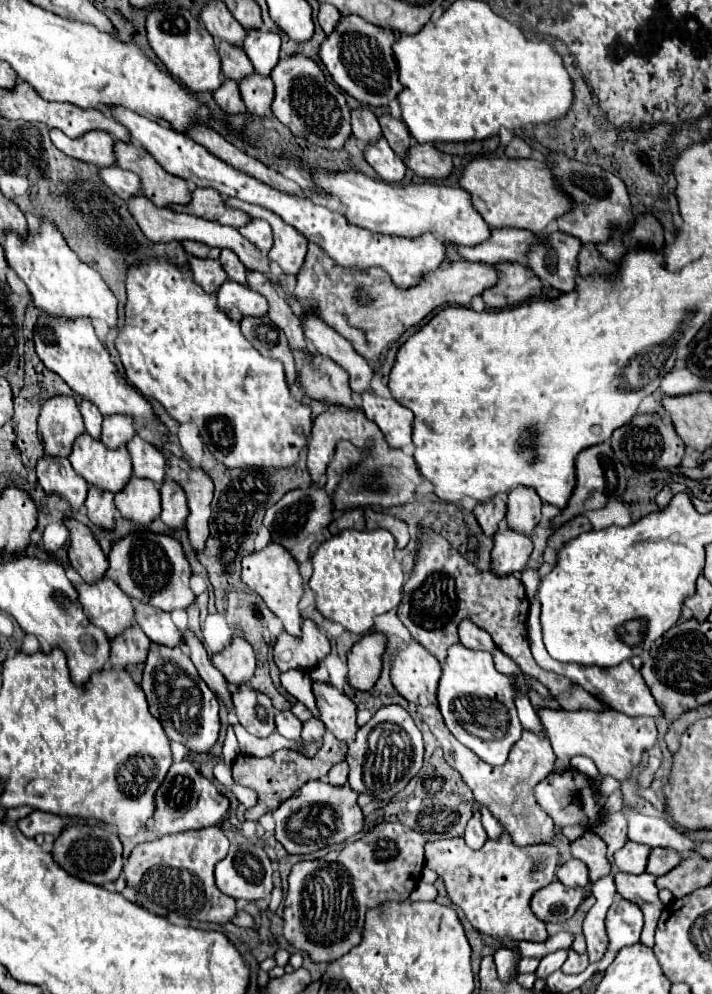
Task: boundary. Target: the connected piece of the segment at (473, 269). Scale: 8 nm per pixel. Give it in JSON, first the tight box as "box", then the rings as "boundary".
{"box":[293,243,497,373],"boundary":[[[315,243],[309,245],[303,269],[297,275],[297,287],[293,291],[299,299],[315,299],[319,303],[319,317],[331,325],[339,335],[343,335],[349,343],[353,343],[355,351],[365,357],[377,373],[383,349],[395,343],[409,325],[417,325],[425,319],[433,309],[443,305],[463,305],[467,307],[475,295],[481,295],[497,281],[497,273],[491,265],[457,261],[447,267],[439,267],[437,271],[427,273],[419,279],[417,285],[409,289],[399,289],[387,273],[381,269],[375,271],[347,271],[341,265],[335,265],[323,249]]]}

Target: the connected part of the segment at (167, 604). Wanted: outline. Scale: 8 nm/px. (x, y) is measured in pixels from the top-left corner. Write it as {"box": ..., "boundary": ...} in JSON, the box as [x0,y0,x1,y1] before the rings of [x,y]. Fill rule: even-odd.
{"box":[105,527,195,611],"boundary":[[[145,527],[133,529],[111,543],[109,569],[105,575],[113,579],[131,599],[151,603],[163,611],[187,609],[195,601],[195,595],[189,587],[191,567],[185,559],[181,543],[169,535],[147,531]]]}

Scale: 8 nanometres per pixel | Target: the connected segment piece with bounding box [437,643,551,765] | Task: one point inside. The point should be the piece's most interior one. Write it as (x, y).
(476, 702)

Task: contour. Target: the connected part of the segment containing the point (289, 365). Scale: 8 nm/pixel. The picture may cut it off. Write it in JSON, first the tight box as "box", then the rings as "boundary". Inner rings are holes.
{"box":[241,317,297,385],"boundary":[[[243,317],[241,333],[263,357],[277,359],[283,363],[289,385],[293,385],[297,381],[293,351],[289,349],[287,337],[279,327],[275,327],[275,323],[269,317]]]}

